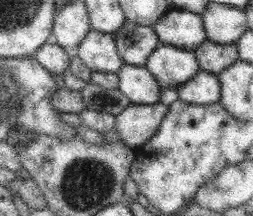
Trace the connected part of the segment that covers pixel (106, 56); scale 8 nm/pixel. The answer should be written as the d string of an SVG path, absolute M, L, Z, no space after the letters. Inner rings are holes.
M94 29L85 34L73 52L92 72L117 73L124 64L116 50L112 34Z

